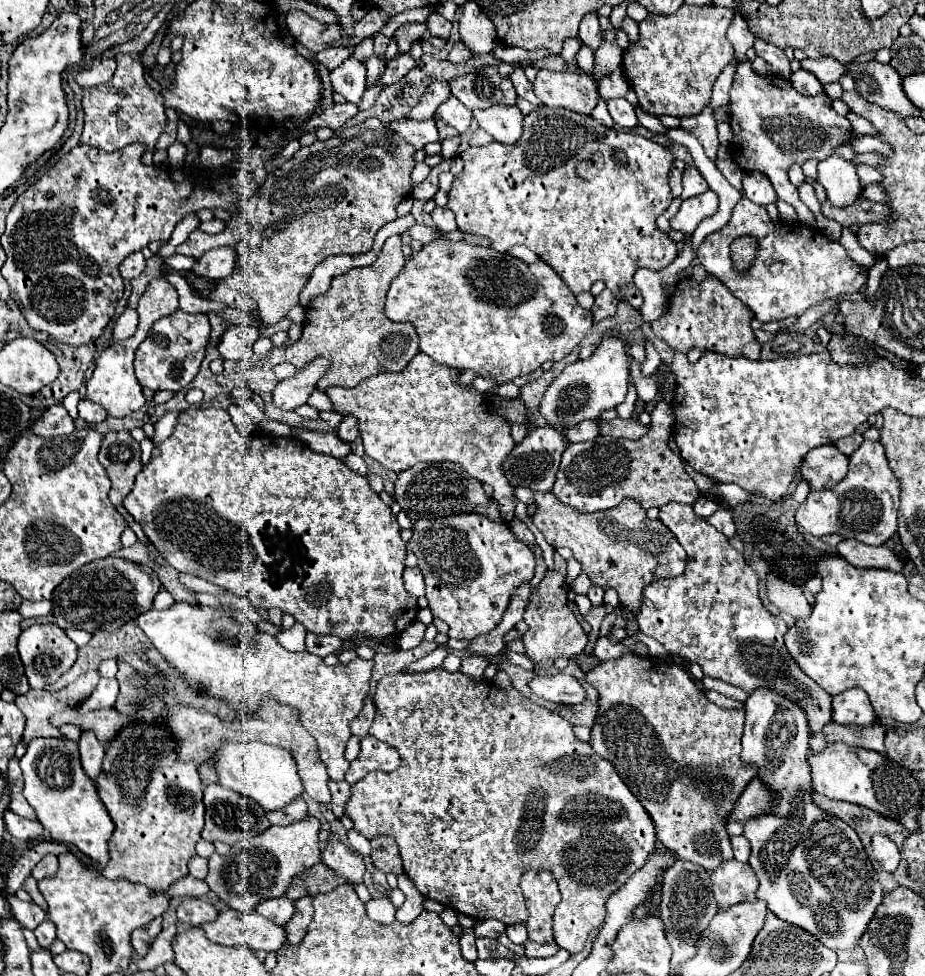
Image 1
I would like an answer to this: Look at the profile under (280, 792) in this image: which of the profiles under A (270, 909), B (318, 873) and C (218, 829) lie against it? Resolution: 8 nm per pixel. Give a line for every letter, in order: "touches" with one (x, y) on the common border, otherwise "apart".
A: apart
B: apart
C: touches (249, 798)

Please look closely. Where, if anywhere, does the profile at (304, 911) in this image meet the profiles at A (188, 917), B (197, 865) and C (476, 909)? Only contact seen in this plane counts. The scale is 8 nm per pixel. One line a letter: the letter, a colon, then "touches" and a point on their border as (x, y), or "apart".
A: apart
B: apart
C: apart

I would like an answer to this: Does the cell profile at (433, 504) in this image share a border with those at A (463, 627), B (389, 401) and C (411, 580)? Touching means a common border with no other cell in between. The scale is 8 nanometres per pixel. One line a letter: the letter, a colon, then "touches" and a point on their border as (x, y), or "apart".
A: touches (443, 517)
B: touches (445, 461)
C: apart

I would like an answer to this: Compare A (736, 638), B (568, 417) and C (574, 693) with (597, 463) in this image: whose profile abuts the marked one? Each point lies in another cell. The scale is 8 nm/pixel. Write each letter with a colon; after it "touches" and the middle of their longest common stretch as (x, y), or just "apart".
A: touches (675, 502)
B: apart
C: apart

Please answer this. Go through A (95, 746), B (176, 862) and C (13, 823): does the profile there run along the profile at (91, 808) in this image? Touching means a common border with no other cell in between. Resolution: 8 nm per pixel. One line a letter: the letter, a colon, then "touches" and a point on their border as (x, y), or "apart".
A: touches (81, 765)
B: touches (111, 820)
C: touches (41, 825)

